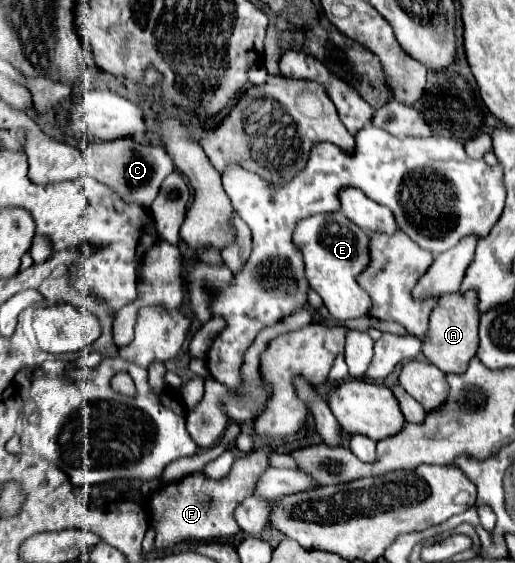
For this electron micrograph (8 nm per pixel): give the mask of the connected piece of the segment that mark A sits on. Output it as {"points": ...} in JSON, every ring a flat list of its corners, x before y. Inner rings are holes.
{"points":[[476,290,446,294,440,298,438,306,430,316,430,330,428,336,424,338,422,354,442,372,454,372,454,374,464,372,470,358,476,354,478,322,480,322,480,310,476,298,478,298]]}

